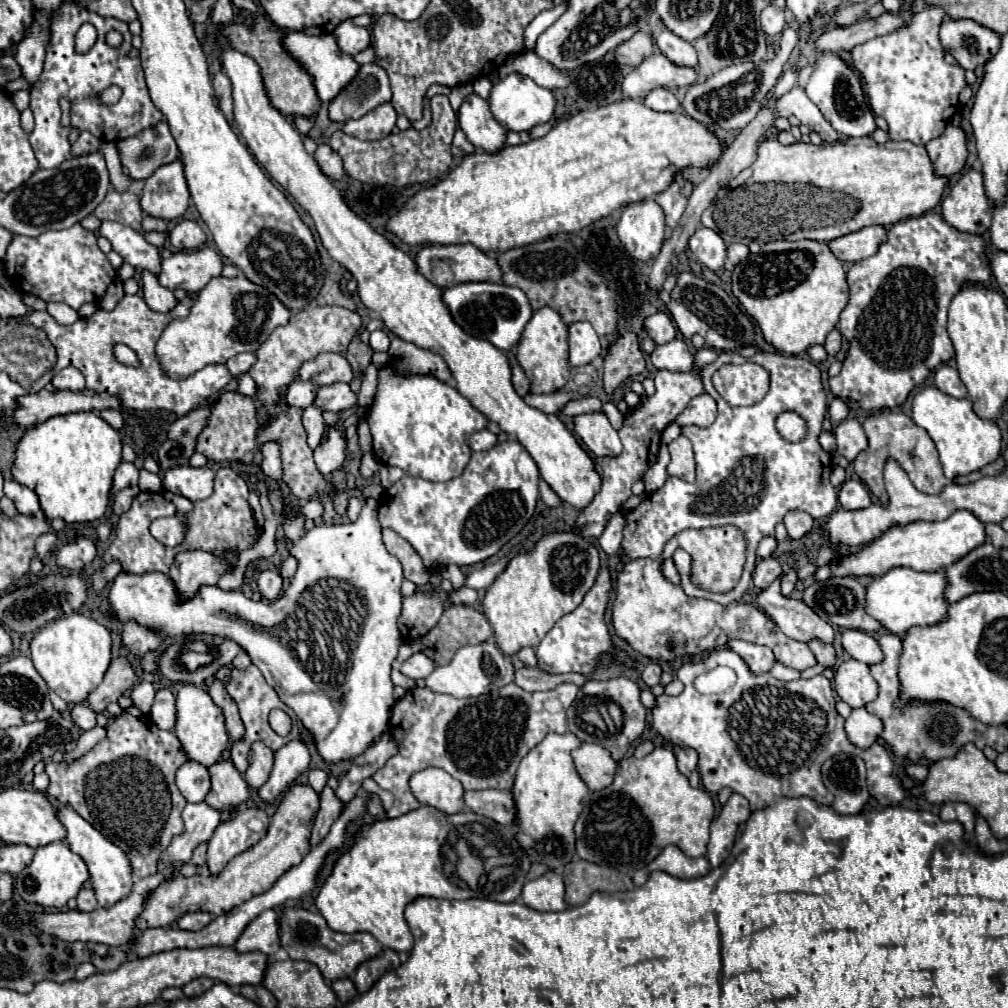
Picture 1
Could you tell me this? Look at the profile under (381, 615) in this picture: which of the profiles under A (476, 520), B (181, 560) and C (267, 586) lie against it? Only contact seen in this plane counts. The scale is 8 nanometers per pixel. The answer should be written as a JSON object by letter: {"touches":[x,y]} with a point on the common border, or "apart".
{"A":{"touches":[378,515]},"B":{"touches":[187,596]},"C":{"touches":[281,592]}}

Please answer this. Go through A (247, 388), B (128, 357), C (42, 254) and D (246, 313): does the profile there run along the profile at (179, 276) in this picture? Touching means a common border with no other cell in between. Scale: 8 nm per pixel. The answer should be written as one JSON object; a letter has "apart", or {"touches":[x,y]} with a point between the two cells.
{"A":"apart","B":"apart","C":"apart","D":{"touches":[207,283]}}

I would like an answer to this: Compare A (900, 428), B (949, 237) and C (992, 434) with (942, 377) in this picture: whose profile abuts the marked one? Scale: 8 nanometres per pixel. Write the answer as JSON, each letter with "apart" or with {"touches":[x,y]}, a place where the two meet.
{"A":"apart","B":{"touches":[939,366]},"C":{"touches":[946,393]}}

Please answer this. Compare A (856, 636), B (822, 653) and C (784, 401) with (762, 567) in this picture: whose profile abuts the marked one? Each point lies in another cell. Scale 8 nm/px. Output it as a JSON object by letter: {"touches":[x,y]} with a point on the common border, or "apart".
{"A":"apart","B":"apart","C":{"touches":[753,572]}}

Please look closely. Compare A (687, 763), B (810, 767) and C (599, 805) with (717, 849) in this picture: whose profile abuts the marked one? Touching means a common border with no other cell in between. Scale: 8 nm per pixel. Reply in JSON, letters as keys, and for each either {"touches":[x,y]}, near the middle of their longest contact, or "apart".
{"A":"apart","B":{"touches":[745,799]},"C":{"touches":[708,835]}}

